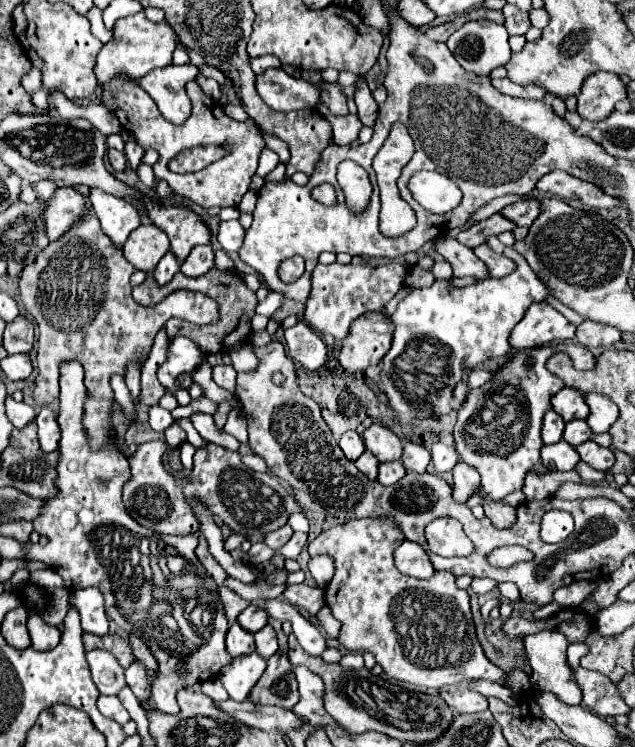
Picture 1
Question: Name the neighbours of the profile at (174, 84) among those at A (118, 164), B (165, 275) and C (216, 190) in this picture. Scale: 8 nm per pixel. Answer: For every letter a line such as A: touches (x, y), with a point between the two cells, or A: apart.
A: apart
B: apart
C: touches (159, 108)

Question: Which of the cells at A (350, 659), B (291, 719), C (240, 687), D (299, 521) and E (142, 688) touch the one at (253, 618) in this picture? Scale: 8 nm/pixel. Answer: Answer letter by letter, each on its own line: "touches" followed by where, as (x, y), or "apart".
A: apart
B: apart
C: apart
D: apart
E: apart

